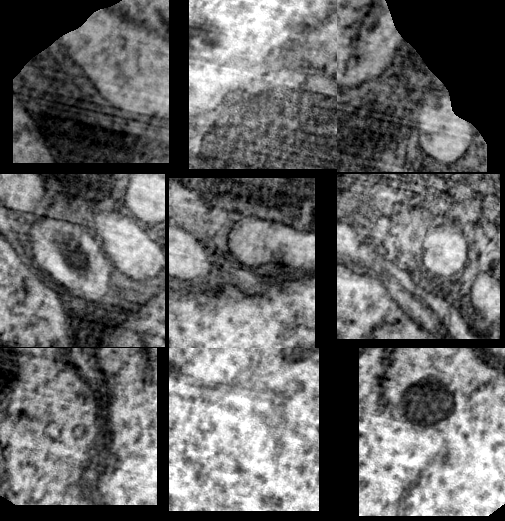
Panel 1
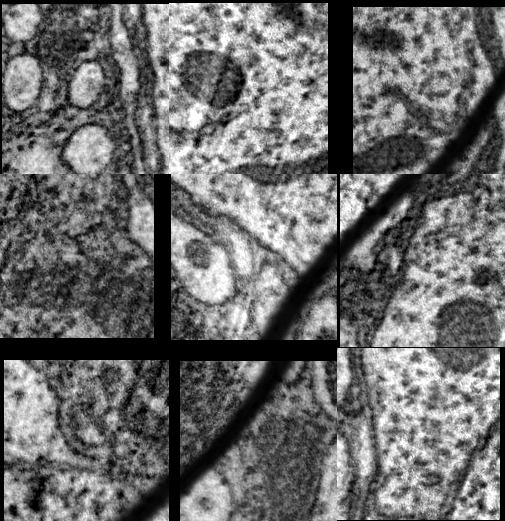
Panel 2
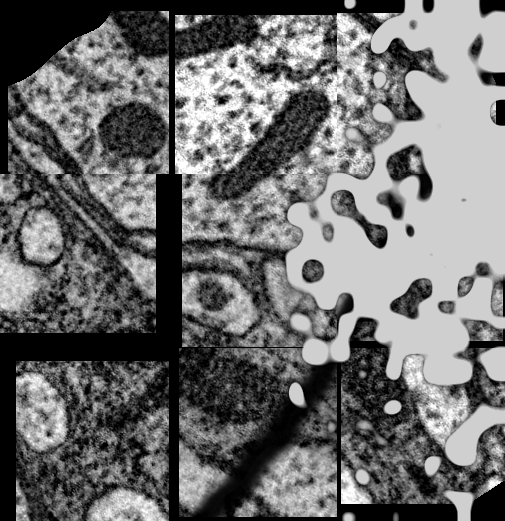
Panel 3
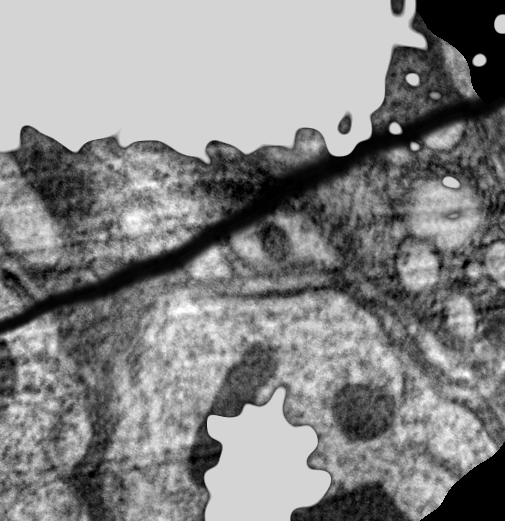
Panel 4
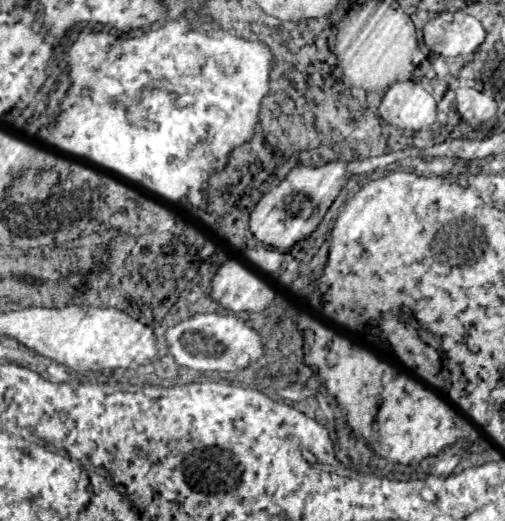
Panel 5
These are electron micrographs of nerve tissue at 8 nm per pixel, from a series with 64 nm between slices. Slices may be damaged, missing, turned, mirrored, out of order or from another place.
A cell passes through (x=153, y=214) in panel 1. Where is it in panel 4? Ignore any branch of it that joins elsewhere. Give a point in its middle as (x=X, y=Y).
(x=137, y=222)

